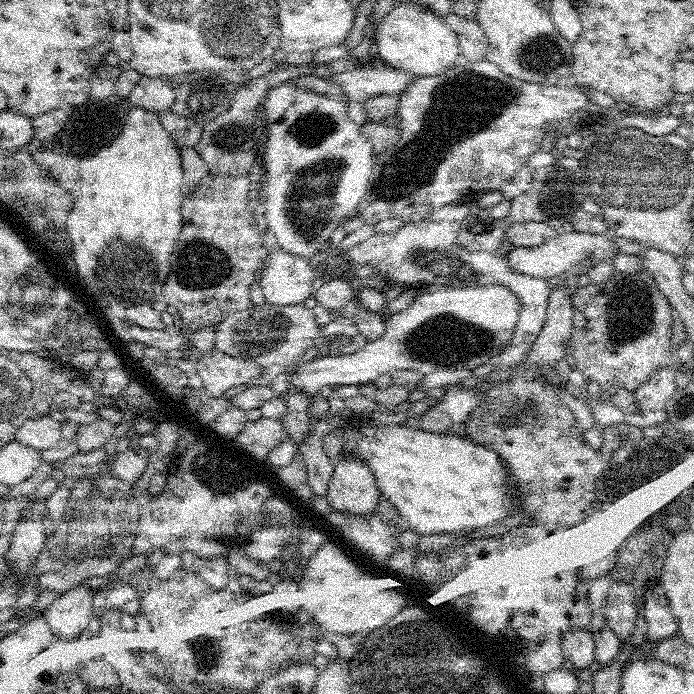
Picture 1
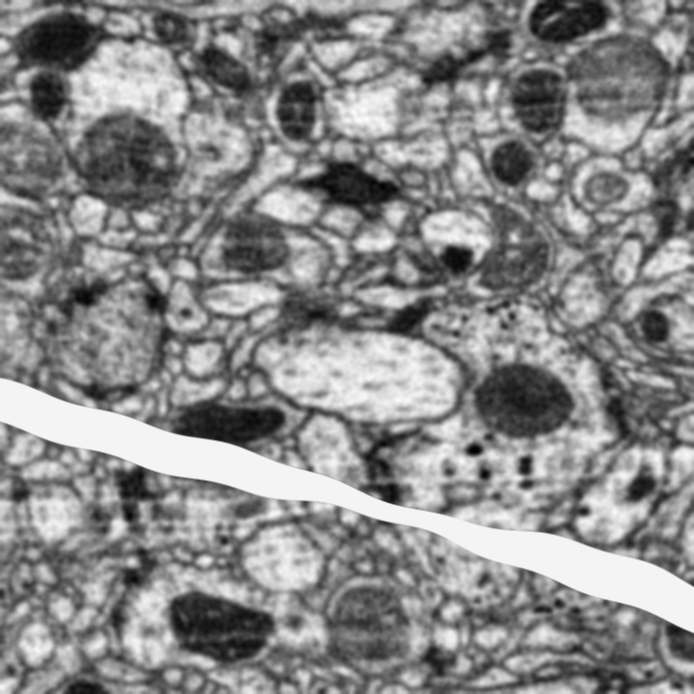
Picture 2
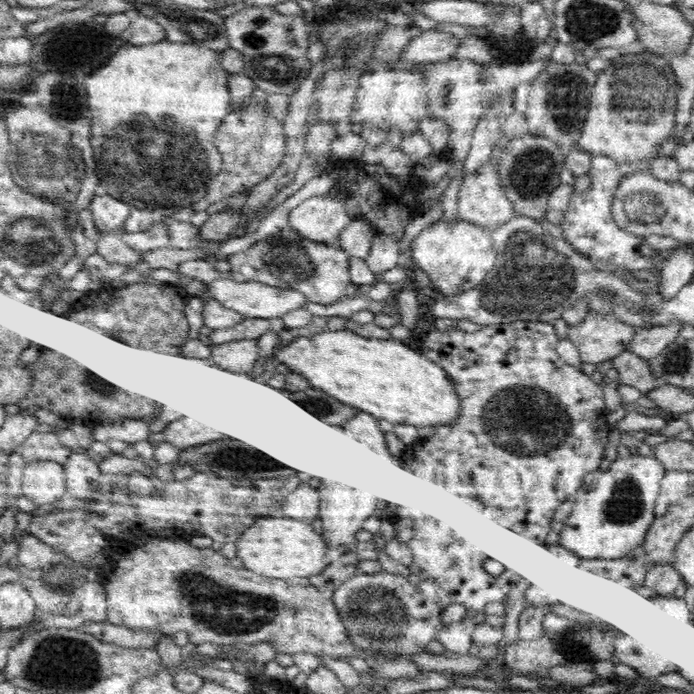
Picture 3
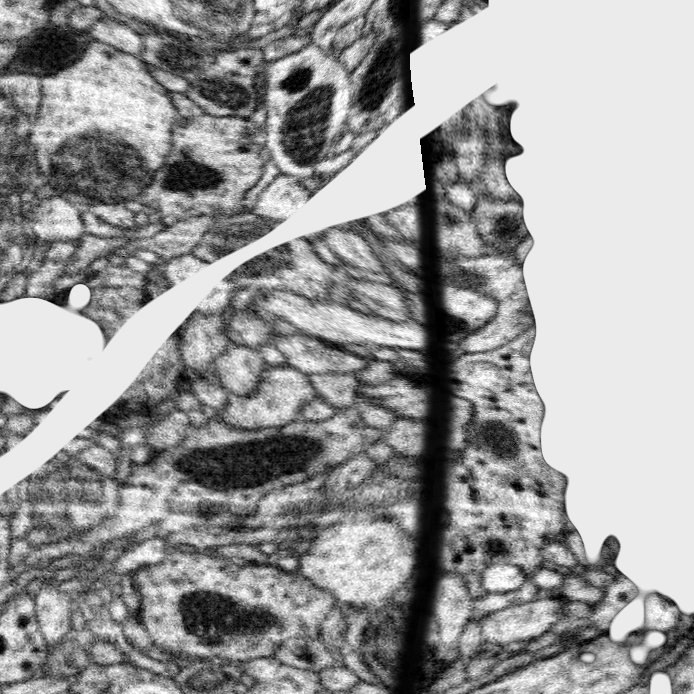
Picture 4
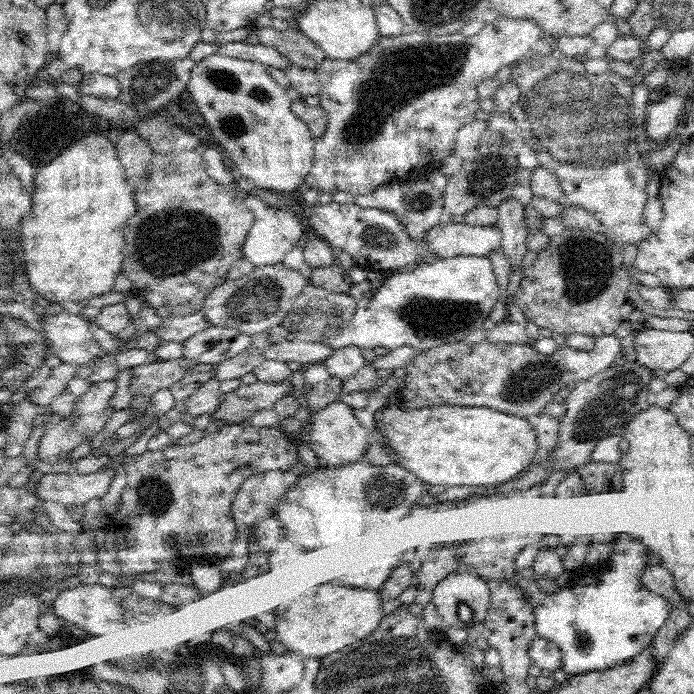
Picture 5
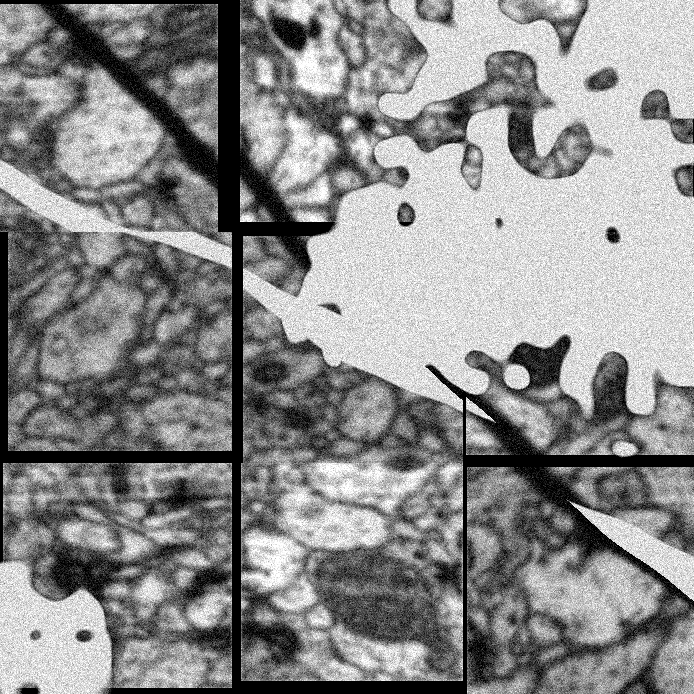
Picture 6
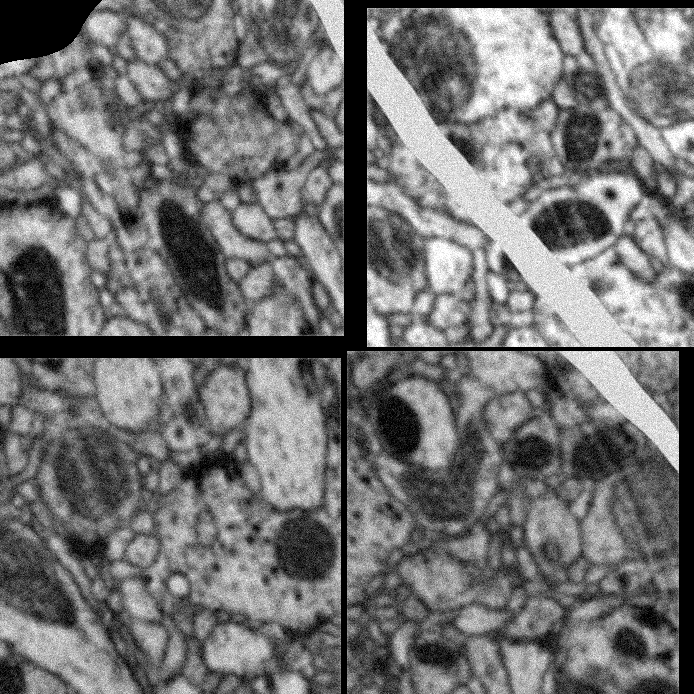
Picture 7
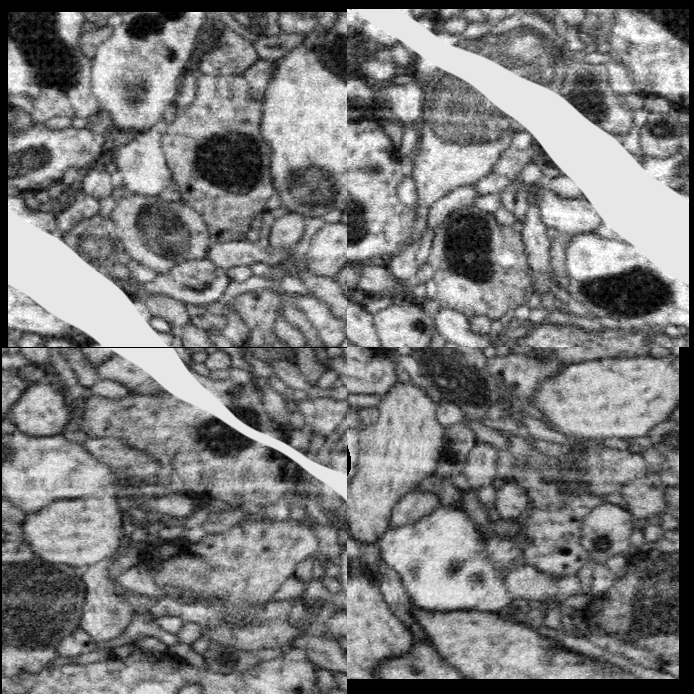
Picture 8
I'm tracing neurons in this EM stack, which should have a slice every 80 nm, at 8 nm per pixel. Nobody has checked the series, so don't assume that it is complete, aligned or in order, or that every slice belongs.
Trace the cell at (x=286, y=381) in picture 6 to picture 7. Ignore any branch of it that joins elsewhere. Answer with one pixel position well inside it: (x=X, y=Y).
(x=233, y=245)

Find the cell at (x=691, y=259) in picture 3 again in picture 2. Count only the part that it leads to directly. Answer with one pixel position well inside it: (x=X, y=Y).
(x=623, y=267)

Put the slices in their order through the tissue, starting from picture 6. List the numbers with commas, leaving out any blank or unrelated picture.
6, 5, 8, 1, 4, 7, 2, 3

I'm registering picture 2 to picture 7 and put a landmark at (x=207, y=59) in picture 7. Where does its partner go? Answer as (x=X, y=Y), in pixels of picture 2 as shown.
(x=28, y=336)

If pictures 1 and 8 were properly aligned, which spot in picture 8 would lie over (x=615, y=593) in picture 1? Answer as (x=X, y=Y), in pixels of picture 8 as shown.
(x=480, y=455)

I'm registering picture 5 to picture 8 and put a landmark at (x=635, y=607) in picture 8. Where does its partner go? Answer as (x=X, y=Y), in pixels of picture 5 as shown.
(x=443, y=689)

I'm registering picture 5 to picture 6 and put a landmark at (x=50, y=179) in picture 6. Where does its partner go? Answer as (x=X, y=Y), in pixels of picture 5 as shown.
(x=22, y=295)

